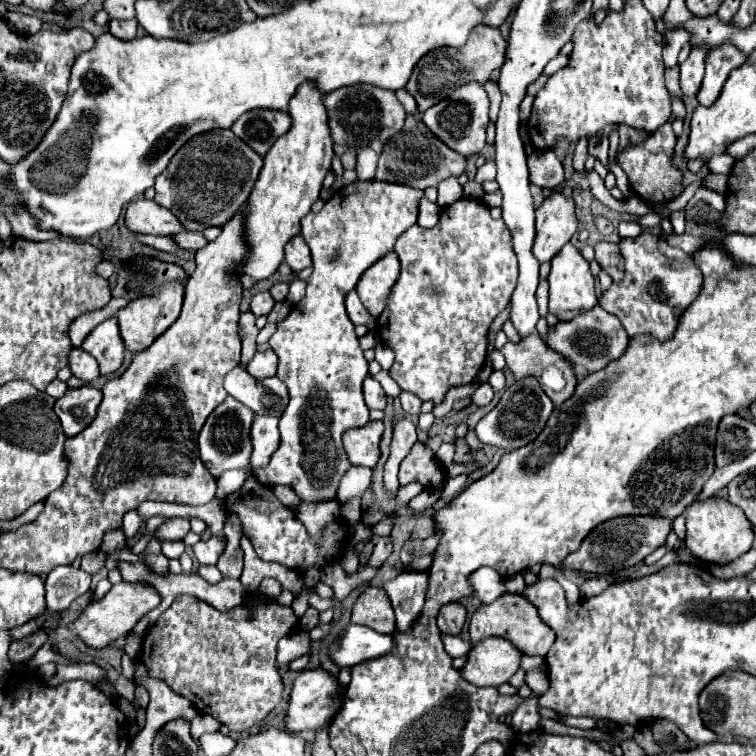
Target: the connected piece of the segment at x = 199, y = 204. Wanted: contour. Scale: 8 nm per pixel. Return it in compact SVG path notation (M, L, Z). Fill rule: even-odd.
M210 130L190 138L174 154L166 172L156 180L154 200L180 216L186 230L202 232L208 226L222 226L248 200L264 160L232 130Z

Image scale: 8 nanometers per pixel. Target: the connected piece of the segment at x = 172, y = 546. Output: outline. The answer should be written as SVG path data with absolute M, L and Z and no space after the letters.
M162 542L162 554L166 558L180 558L186 550L184 542Z

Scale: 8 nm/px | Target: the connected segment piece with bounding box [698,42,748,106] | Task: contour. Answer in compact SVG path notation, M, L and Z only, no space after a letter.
M726 42L726 44L714 48L706 58L706 76L704 76L702 88L698 92L698 102L702 106L714 104L728 74L734 68L742 66L746 60L748 60L748 56L742 50L738 50L732 42Z

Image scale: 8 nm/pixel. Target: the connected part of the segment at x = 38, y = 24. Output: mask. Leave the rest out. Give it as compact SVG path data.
M8 12L6 14L6 22L10 24L10 28L14 28L14 32L20 34L30 34L30 32L38 32L42 28L42 20L36 16L28 16L28 14L20 14L20 12Z

